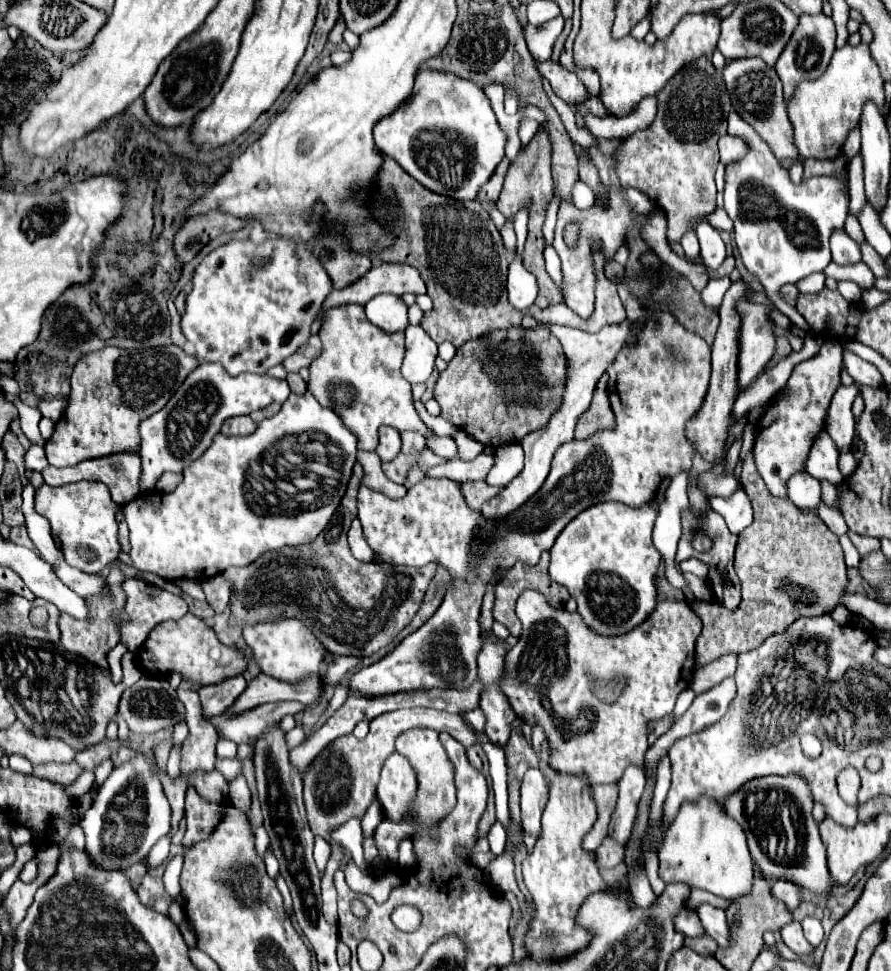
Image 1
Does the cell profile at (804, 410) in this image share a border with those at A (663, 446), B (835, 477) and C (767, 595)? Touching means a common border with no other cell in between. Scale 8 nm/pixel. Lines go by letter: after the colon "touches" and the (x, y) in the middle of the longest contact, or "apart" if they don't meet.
A: apart
B: touches (810, 448)
C: touches (763, 479)

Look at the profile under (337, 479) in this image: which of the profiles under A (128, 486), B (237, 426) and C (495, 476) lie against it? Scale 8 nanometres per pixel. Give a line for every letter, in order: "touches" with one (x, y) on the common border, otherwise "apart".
A: touches (132, 500)
B: touches (240, 436)
C: apart

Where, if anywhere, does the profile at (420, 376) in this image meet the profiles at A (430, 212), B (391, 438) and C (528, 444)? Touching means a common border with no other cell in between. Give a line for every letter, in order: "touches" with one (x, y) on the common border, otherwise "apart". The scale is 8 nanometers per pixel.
A: touches (428, 334)
B: apart
C: apart

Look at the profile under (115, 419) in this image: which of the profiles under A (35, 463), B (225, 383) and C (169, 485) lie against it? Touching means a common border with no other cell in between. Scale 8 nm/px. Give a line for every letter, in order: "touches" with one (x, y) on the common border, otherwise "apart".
A: touches (46, 456)
B: touches (162, 408)
C: apart

